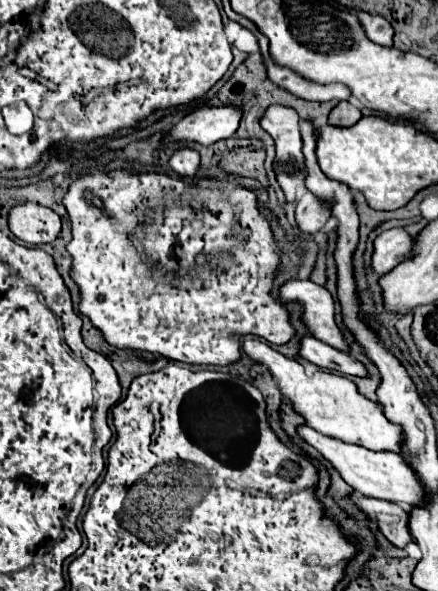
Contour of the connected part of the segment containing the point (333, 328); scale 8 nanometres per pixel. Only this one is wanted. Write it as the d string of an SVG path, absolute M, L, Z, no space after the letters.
M302 279L286 281L284 287L280 289L280 299L284 303L298 301L304 307L304 321L316 339L344 353L350 351L340 327L334 321L334 299L324 287L316 285L314 281Z

